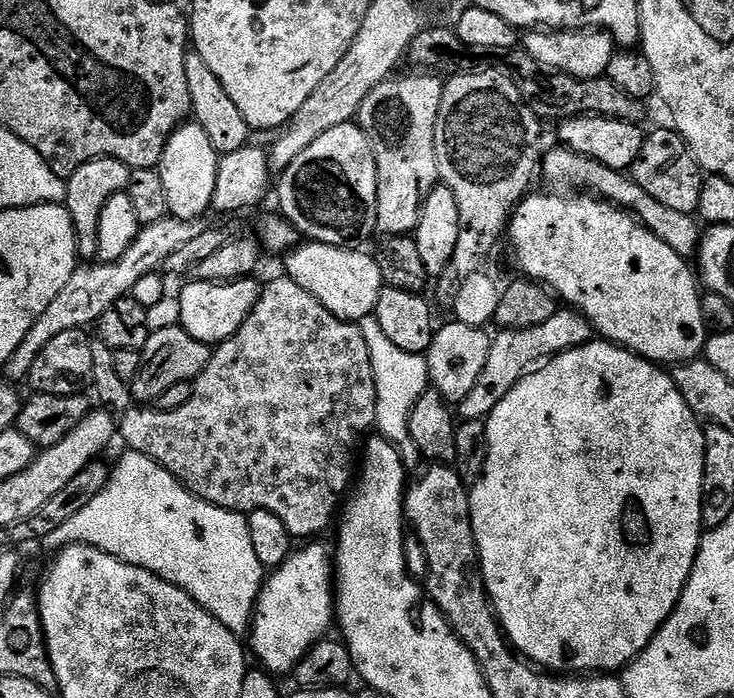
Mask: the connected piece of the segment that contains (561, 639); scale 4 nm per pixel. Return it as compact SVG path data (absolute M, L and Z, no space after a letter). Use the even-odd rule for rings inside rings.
M603 338L593 339L590 344L583 344L572 348L568 352L562 352L553 356L543 366L529 371L520 377L520 381L494 406L494 410L486 417L488 425L488 457L484 463L484 471L471 485L468 501L470 502L470 514L472 515L472 529L476 539L476 549L480 555L480 572L484 576L484 585L488 591L488 598L500 621L501 629L508 638L509 644L519 652L523 659L547 670L552 674L616 674L628 667L634 657L639 656L641 650L658 634L661 626L670 618L672 611L678 606L680 595L684 593L686 582L692 573L692 567L696 561L696 555L700 549L702 535L702 494L704 493L704 428L695 412L686 406L686 398L678 394L678 386L674 386L671 375L661 365L644 359L619 344L613 344Z

